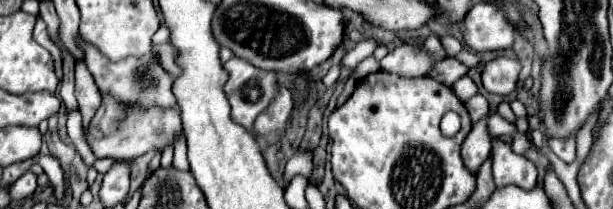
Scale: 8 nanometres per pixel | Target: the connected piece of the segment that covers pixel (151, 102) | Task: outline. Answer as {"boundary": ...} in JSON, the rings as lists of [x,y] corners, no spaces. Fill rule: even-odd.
{"boundary":[[[80,38],[80,46],[84,46],[84,60],[86,60],[88,70],[92,72],[100,92],[110,92],[124,104],[142,102],[144,106],[162,106],[162,108],[176,106],[176,98],[170,90],[174,78],[160,68],[160,64],[156,62],[156,58],[152,54],[146,54],[144,58],[124,58],[122,62],[108,62],[108,58],[104,58],[104,54],[100,54],[100,50],[96,50],[92,44],[82,42],[82,38]]]}

